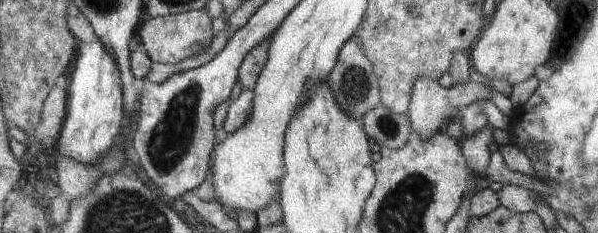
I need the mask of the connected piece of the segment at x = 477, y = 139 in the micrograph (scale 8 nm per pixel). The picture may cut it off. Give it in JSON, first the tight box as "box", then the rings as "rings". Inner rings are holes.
{"box":[460,125,493,176],"rings":[[[490,125],[460,142],[460,151],[467,168],[474,176],[484,176],[489,164],[488,143],[493,133]]]}

